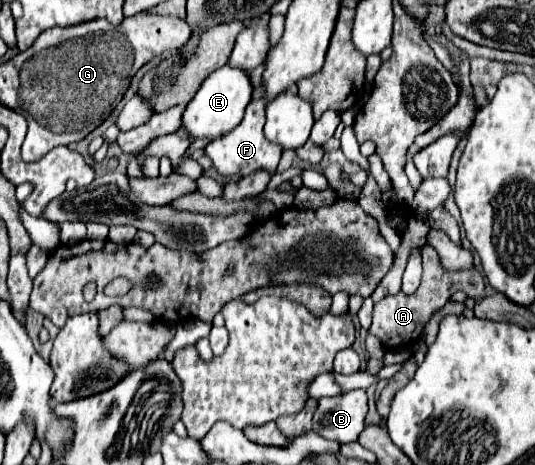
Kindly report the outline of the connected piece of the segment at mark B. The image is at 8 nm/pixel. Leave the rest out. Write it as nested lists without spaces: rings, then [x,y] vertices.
[[[348,391],[340,397],[324,397],[314,413],[314,431],[340,445],[358,441],[366,419],[366,391]]]

